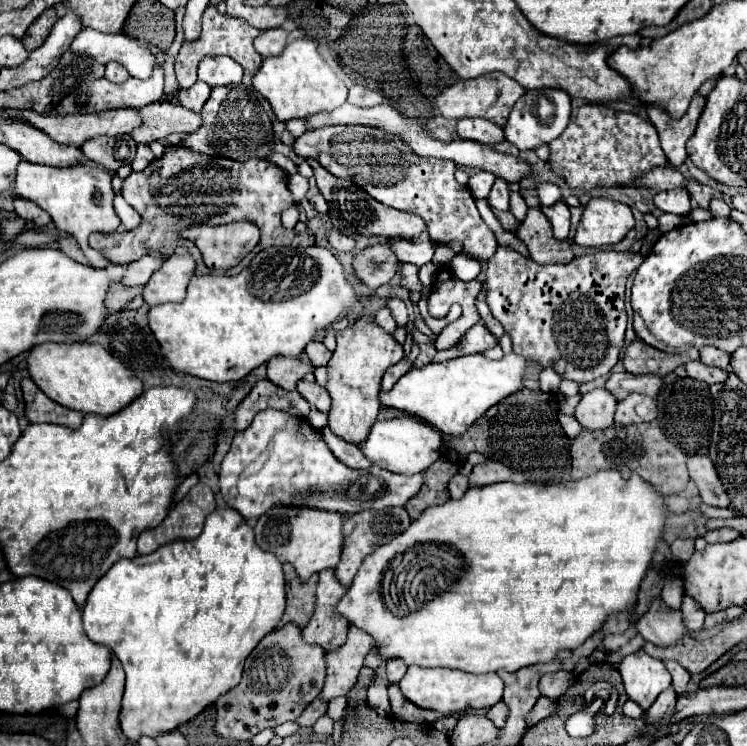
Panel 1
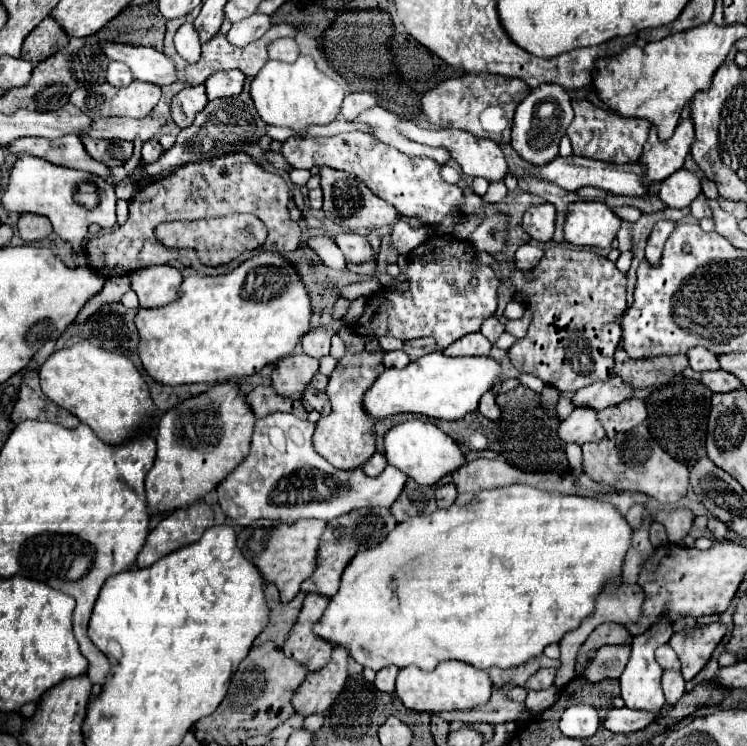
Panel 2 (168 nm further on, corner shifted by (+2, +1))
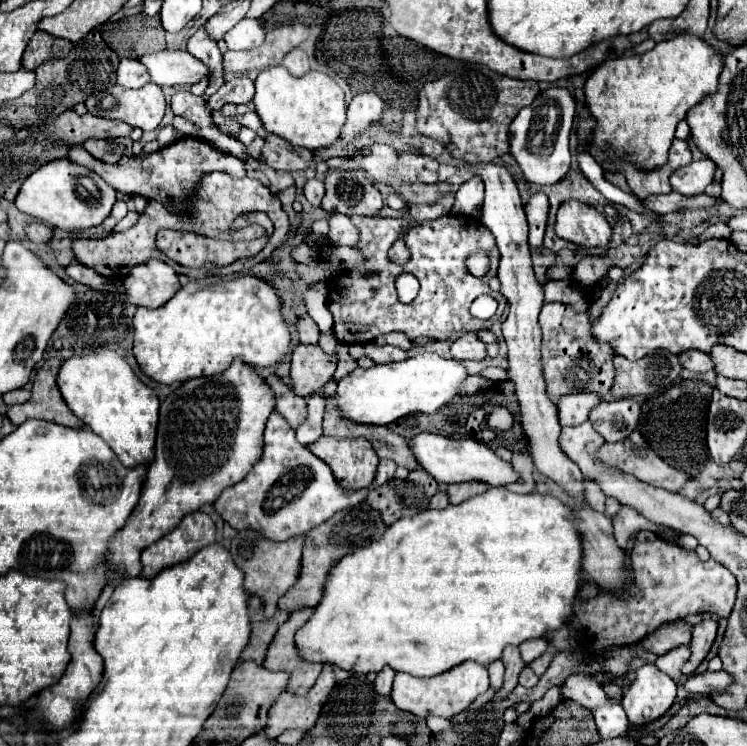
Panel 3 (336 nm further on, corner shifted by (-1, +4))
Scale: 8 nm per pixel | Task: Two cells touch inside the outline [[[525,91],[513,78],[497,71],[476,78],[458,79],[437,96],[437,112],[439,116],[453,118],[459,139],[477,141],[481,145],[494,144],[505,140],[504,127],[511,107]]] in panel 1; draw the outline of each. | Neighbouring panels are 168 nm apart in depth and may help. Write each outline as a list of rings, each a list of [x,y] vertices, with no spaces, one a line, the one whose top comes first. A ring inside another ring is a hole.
[[[497,71],[476,78],[458,79],[437,96],[437,112],[439,116],[443,114],[445,118],[453,118],[452,121],[461,118],[486,118],[498,126],[505,127],[511,107],[525,94],[525,91],[525,88],[513,78]]]
[[[461,118],[454,122],[459,139],[489,145],[505,140],[504,127],[486,118]]]

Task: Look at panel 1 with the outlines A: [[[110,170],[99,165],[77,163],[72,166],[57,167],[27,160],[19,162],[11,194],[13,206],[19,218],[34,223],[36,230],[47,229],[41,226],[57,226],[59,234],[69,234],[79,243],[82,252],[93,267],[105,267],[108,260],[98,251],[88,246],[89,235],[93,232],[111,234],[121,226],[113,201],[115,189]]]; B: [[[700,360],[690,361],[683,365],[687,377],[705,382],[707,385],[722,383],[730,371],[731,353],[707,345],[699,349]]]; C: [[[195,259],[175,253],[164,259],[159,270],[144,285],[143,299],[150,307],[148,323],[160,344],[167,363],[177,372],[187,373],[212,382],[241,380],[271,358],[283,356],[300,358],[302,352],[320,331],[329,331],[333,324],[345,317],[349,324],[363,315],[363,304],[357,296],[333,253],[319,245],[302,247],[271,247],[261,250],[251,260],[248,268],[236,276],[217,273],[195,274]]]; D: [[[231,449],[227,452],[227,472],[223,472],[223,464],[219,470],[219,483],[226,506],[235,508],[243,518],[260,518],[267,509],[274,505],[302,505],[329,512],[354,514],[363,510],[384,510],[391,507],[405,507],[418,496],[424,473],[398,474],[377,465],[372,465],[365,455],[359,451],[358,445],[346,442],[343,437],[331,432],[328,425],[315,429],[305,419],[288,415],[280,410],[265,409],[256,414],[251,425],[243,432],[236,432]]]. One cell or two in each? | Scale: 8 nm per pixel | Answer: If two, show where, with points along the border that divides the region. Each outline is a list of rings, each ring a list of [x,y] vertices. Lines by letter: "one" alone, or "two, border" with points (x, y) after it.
A: two, border (14, 197), (24, 196), (34, 201), (48, 215), (51, 225)
B: two, border (700, 358), (704, 363), (715, 365), (727, 371)
C: two, border (195, 274), (188, 281), (184, 297), (181, 300), (159, 303), (150, 307)
D: two, border (320, 429), (322, 440), (336, 459), (349, 467), (371, 466)

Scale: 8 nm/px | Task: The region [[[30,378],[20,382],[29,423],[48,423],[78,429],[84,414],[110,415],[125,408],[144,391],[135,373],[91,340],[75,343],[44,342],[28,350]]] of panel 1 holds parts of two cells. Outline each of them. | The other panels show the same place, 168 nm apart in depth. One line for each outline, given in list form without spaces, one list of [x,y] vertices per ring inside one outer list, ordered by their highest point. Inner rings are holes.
[[[91,340],[75,343],[44,342],[28,350],[30,380],[51,400],[83,414],[110,415],[125,408],[144,391],[135,373]]]
[[[30,378],[23,379],[20,387],[25,400],[25,417],[29,423],[58,424],[71,429],[81,426],[84,418],[82,412],[71,410],[51,400]]]

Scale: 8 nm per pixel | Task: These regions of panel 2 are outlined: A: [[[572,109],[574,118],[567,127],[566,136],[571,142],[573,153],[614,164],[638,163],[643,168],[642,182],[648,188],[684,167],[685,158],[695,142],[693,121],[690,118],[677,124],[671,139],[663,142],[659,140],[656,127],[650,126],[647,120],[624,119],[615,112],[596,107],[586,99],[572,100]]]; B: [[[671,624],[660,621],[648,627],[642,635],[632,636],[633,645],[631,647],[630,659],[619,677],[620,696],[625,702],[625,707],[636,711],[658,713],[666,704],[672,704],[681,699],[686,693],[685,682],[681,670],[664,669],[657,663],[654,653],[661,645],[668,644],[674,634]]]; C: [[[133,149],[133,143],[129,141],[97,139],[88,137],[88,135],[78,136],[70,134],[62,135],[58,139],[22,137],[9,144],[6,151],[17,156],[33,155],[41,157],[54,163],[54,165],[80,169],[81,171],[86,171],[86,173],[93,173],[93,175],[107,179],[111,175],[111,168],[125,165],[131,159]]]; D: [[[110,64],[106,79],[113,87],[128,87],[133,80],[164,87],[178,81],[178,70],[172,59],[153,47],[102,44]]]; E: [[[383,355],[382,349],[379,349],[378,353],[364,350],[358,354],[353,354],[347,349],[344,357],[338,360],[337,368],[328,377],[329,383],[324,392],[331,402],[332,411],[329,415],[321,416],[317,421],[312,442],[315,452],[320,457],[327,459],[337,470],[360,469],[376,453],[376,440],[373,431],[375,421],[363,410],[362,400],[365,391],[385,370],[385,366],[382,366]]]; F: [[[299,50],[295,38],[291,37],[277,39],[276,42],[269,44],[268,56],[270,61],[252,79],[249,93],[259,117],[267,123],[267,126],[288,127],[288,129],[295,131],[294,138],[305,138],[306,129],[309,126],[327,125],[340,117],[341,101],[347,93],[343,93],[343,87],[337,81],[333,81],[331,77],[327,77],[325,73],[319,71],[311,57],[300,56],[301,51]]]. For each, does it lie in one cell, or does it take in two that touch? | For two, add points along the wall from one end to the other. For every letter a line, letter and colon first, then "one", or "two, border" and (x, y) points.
A: two, border (650, 126), (647, 138), (642, 145), (642, 151), (636, 162)
B: two, border (663, 670), (661, 674), (661, 688), (666, 703)
C: two, border (80, 136), (79, 138), (86, 152), (110, 168)
D: two, border (110, 62), (112, 60), (124, 62), (130, 69), (134, 79)
E: one
F: two, border (300, 56), (293, 62), (270, 60)

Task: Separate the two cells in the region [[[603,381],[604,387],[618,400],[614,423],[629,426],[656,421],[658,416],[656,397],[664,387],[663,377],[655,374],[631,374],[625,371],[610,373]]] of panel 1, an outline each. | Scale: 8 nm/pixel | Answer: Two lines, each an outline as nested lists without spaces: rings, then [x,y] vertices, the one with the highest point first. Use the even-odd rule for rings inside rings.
[[[627,371],[610,373],[605,378],[604,387],[615,396],[618,401],[631,393],[643,394],[656,399],[664,387],[663,377],[655,374],[631,374]]]
[[[631,393],[618,401],[614,423],[623,426],[656,421],[658,416],[657,401],[650,396]]]

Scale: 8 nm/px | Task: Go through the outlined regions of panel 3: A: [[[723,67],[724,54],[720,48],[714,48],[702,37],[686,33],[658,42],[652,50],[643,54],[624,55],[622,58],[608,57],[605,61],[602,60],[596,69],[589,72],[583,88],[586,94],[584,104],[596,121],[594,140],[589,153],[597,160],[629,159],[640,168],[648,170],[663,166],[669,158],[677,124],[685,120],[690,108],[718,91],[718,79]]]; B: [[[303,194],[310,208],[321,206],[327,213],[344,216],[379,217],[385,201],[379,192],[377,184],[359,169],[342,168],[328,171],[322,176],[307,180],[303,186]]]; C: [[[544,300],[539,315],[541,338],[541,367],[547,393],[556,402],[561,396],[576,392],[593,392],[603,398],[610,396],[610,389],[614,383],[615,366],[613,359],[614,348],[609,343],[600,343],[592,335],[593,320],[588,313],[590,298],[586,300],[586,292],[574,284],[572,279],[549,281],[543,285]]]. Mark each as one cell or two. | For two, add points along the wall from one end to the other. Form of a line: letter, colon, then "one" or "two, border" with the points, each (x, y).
A: one
B: two, border (323, 178), (324, 194), (320, 202), (321, 205)
C: two, border (543, 305), (551, 301), (562, 301), (569, 303), (576, 310), (587, 309)

